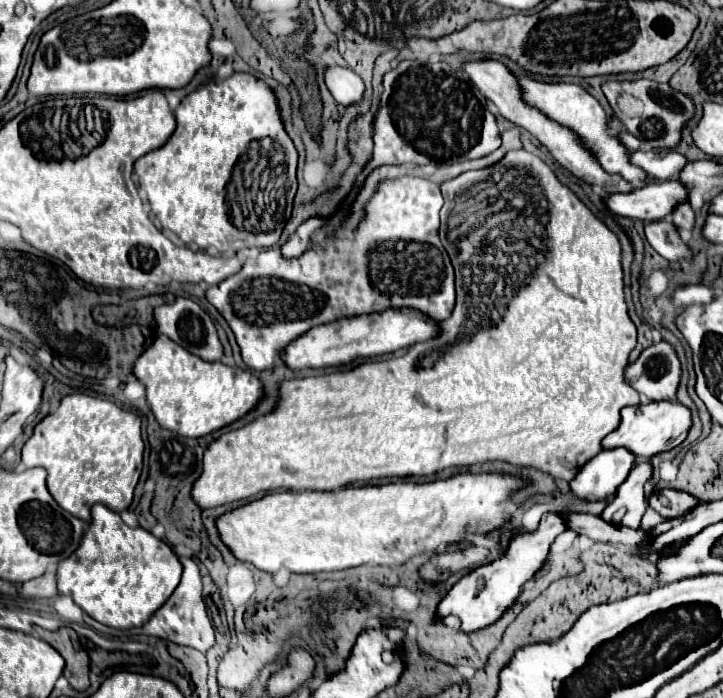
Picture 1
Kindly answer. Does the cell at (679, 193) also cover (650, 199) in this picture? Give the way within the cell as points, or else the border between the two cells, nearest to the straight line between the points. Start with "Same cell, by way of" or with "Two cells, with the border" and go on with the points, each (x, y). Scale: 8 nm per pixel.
Same cell, by way of (662, 190)

